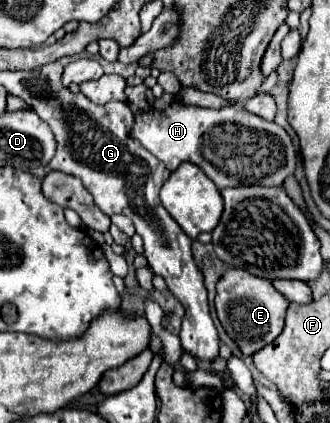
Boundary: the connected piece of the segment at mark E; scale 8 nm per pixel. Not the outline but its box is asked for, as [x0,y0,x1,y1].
[215,268,289,356]

